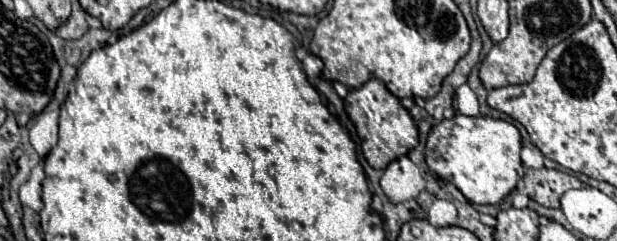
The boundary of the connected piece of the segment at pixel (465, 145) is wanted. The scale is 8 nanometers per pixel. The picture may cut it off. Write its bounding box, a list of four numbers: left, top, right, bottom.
[424,115,524,205]

